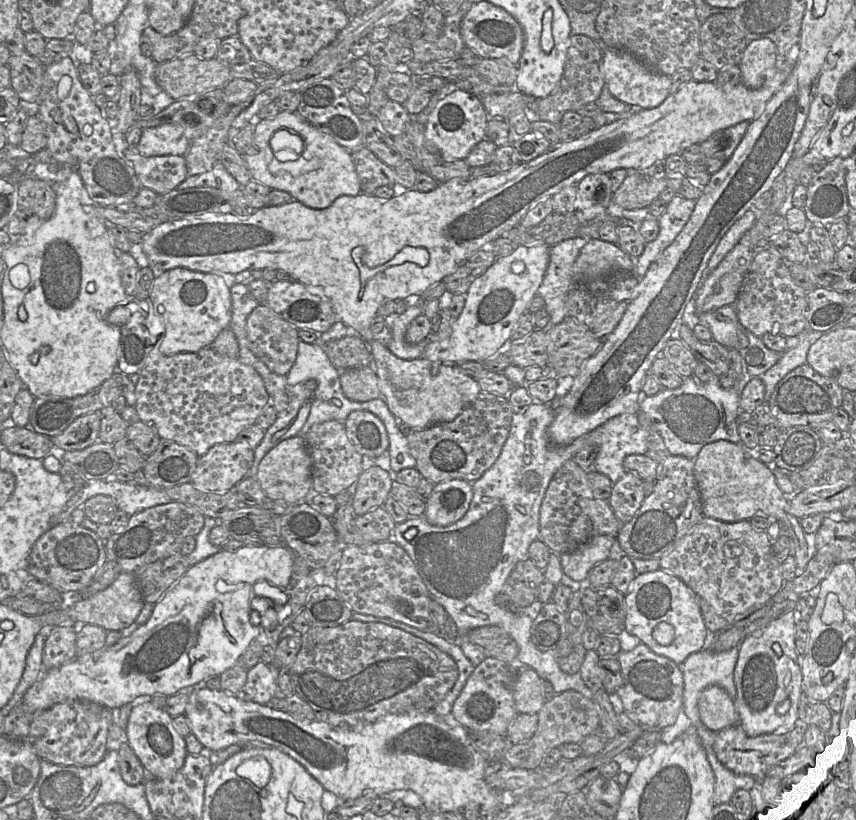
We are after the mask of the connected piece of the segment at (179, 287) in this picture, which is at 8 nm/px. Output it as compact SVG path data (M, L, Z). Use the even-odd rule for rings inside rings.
M186 268L168 270L156 277L149 298L164 331L158 351L173 355L210 347L219 333L229 328L232 314L230 286L228 279L221 275Z

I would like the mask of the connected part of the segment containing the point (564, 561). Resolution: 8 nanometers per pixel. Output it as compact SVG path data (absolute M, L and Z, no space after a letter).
M600 535L572 553L560 555L563 572L575 581L587 579L589 571L598 563L608 560L617 538Z

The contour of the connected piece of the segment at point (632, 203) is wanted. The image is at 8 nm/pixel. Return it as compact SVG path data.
M661 166L647 169L627 169L621 185L612 193L611 201L623 209L640 209L650 205L666 188L664 170Z

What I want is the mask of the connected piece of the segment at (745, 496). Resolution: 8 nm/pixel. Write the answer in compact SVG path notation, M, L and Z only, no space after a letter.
M719 440L705 445L694 459L694 475L703 503L705 517L722 522L749 521L755 516L773 519L794 543L795 561L798 539L790 525L788 498L779 489L776 478L759 460L752 457L741 445Z

